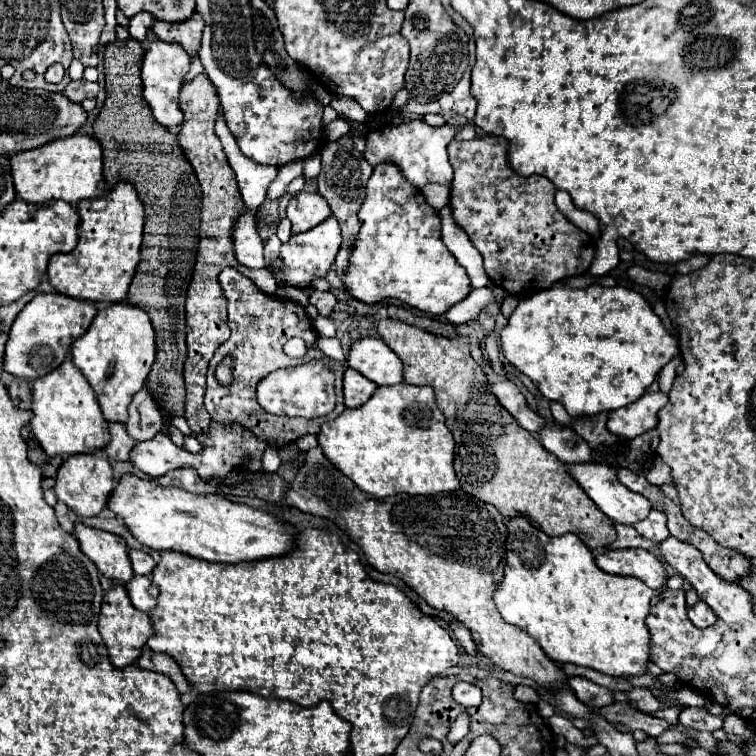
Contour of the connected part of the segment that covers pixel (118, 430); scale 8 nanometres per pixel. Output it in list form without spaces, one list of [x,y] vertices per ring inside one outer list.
[[[118,422],[110,424],[110,442],[106,444],[106,448],[102,448],[106,452],[106,456],[110,460],[128,460],[132,446],[136,446],[136,442],[132,442],[128,438],[124,424],[118,424]]]

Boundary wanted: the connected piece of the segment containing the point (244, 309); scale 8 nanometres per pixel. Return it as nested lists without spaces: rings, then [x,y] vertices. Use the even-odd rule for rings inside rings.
[[[224,268],[220,272],[220,276],[218,276],[218,282],[220,282],[220,286],[224,290],[226,300],[228,300],[228,326],[232,330],[232,336],[228,338],[228,342],[224,342],[216,350],[216,354],[214,354],[212,362],[210,362],[210,368],[208,368],[208,388],[206,388],[206,394],[204,394],[204,406],[206,406],[208,414],[210,414],[210,418],[214,422],[224,422],[226,426],[234,426],[234,422],[236,422],[236,424],[248,428],[258,440],[262,440],[262,442],[266,442],[266,444],[270,444],[274,448],[284,448],[290,442],[296,442],[298,438],[302,438],[306,434],[318,434],[320,426],[324,422],[334,420],[346,408],[344,400],[342,400],[342,378],[344,378],[344,372],[346,372],[348,366],[330,360],[330,366],[332,366],[332,370],[336,374],[336,394],[338,394],[338,404],[332,410],[332,414],[322,416],[322,418],[314,418],[314,420],[280,418],[280,416],[268,414],[256,402],[256,384],[262,378],[266,378],[270,374],[270,370],[286,368],[286,366],[298,366],[298,364],[304,364],[304,362],[308,362],[312,358],[324,358],[324,354],[316,348],[318,334],[314,330],[312,318],[306,314],[304,306],[300,306],[296,302],[290,302],[290,300],[276,300],[274,296],[264,294],[262,290],[256,288],[256,284],[250,278],[242,276],[234,268]],[[292,336],[298,336],[298,338],[302,338],[306,342],[306,356],[300,358],[300,360],[288,358],[282,352],[282,346]],[[226,356],[232,356],[232,384],[230,384],[228,390],[214,376],[216,366]]]

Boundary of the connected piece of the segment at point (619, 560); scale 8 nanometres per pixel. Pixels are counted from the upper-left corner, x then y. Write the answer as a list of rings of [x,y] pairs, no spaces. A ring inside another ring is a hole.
[[[606,550],[596,556],[596,566],[616,576],[636,576],[650,588],[660,588],[666,582],[662,562],[648,550]]]

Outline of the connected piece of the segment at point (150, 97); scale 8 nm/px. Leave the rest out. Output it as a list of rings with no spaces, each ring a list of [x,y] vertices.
[[[152,40],[144,52],[142,62],[142,86],[144,86],[144,100],[148,102],[156,122],[162,126],[178,126],[180,124],[180,108],[178,108],[178,92],[182,88],[182,78],[190,68],[190,58],[180,50],[180,46],[168,46],[168,42]]]

